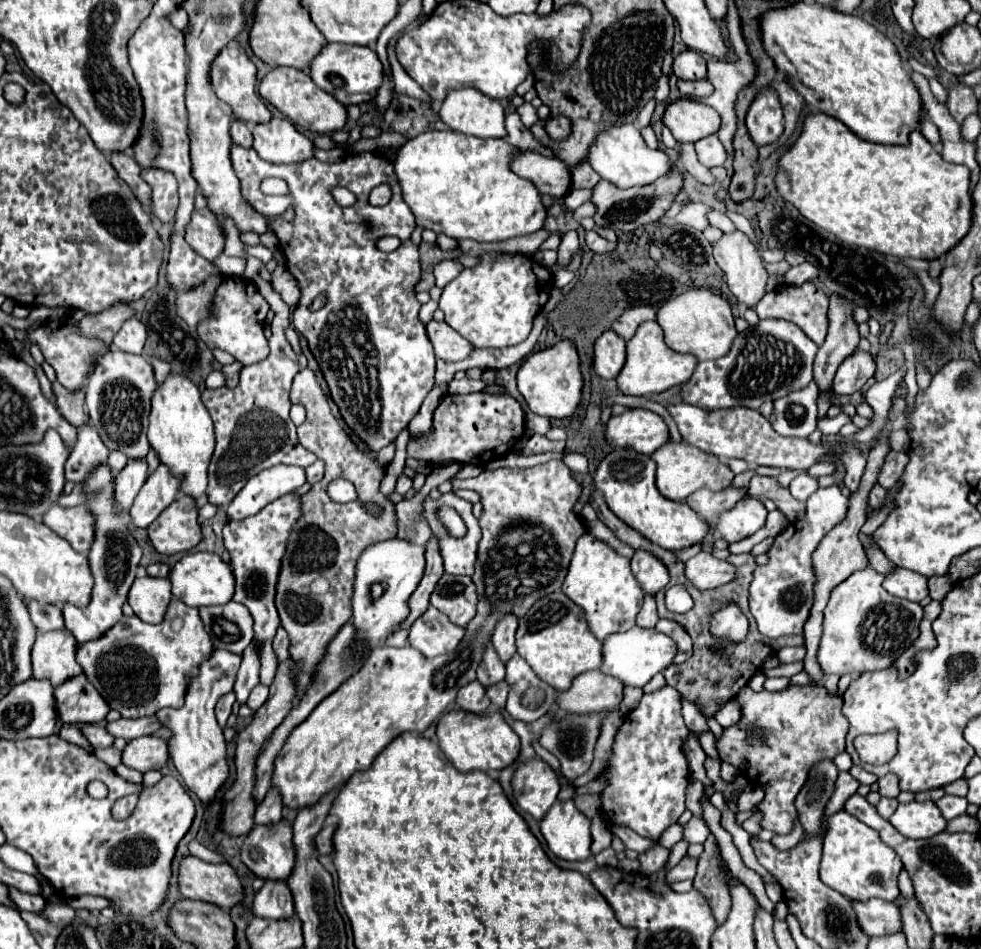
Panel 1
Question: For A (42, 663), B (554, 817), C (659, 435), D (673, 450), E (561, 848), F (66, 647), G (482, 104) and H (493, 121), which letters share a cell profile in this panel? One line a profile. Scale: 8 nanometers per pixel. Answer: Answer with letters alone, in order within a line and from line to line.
A F
B E
C
D
G H

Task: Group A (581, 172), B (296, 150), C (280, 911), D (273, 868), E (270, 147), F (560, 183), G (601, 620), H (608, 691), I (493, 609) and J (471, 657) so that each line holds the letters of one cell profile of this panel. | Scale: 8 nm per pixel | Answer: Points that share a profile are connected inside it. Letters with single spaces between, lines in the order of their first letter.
A
B E
C
D
F
G
H
I J

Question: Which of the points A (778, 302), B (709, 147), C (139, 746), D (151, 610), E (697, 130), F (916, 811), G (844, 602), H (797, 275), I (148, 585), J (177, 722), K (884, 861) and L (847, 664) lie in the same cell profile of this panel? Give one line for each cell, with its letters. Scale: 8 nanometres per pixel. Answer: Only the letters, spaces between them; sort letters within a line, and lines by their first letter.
A
B
C
D I
E
F
G L
H
J
K

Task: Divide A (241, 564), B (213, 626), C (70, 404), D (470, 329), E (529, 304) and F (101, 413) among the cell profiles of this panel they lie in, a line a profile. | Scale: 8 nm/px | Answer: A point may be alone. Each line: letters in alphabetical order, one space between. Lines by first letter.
A
B
C
D E
F

